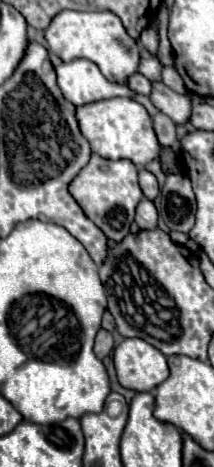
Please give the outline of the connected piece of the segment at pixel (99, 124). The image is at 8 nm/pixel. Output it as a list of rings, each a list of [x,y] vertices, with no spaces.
[[[108,98],[108,100],[98,100],[86,106],[80,106],[76,110],[76,118],[80,124],[82,134],[88,138],[92,152],[100,154],[102,158],[108,160],[120,160],[126,158],[134,162],[136,166],[146,166],[148,162],[156,160],[160,156],[160,142],[156,138],[152,118],[146,112],[142,104],[138,104],[132,98]]]

